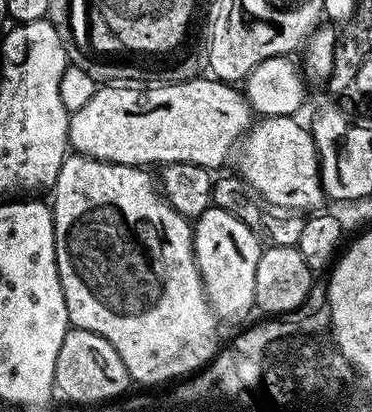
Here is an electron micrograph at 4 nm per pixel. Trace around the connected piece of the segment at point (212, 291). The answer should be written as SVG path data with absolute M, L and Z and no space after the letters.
M214 205L196 218L192 227L193 255L209 306L221 320L243 317L249 309L254 309L257 301L255 268L259 268L263 243L247 224L243 224L243 220L235 220L231 212L223 212L223 208Z

